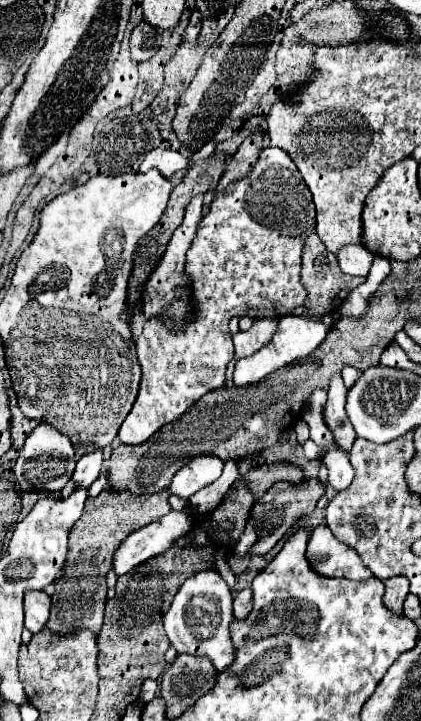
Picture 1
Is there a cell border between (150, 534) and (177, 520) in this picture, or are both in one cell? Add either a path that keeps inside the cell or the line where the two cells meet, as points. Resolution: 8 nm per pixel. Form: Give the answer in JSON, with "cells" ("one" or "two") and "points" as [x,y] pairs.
{"cells":"one","points":[[163,532]]}

